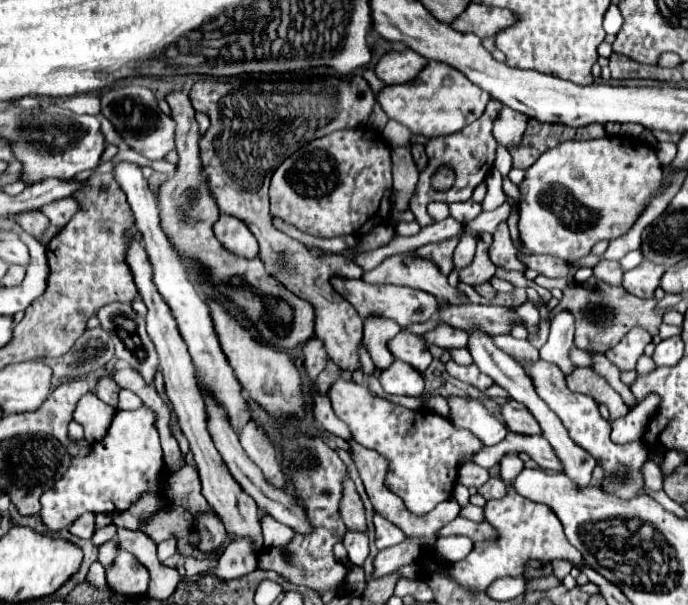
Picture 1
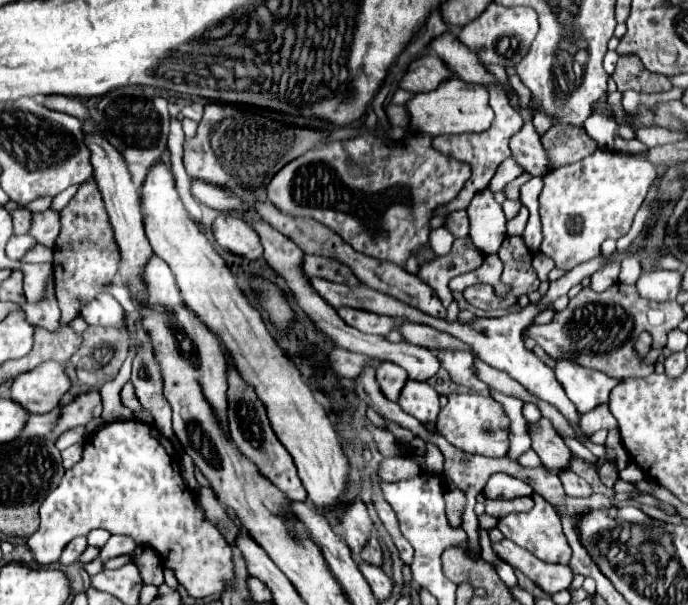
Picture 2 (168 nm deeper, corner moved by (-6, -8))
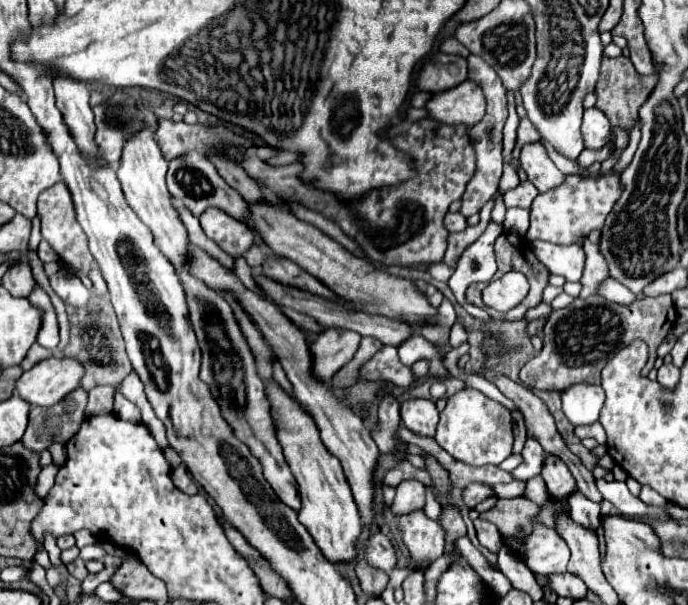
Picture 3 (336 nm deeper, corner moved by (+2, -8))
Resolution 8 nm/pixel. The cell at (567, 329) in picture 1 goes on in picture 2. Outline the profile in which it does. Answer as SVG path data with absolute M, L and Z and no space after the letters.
M557 362L555 376L579 414L587 414L599 404L605 404L609 400L609 392L619 382L601 372L575 366L575 362Z

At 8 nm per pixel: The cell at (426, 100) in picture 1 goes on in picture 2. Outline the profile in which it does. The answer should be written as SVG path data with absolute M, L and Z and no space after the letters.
M461 78L445 80L437 90L417 94L407 102L411 114L411 128L423 134L463 134L463 132L485 132L493 122L493 110L489 106L489 94L479 84L469 84Z

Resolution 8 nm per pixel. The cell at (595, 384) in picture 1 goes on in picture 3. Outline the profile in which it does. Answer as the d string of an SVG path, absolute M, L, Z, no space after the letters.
M599 422L589 424L589 426L577 426L575 436L581 438L581 440L583 438L595 438L600 445L606 445L607 442L606 432Z

